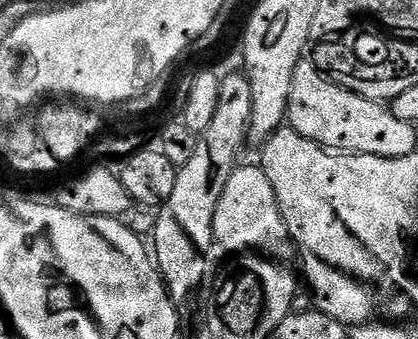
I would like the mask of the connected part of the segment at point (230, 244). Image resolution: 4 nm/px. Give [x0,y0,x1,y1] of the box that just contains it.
[213,164,290,255]

